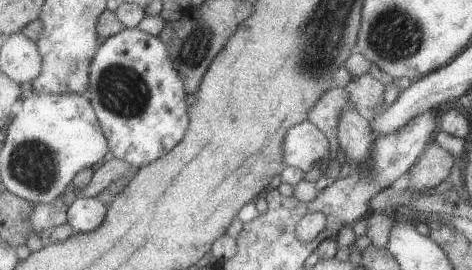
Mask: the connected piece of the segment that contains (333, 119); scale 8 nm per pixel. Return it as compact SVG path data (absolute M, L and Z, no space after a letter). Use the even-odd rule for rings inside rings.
M332 87L329 91L323 93L319 97L319 101L307 111L306 120L313 123L329 139L331 145L335 145L339 113L347 107L353 109L345 89L343 87Z

